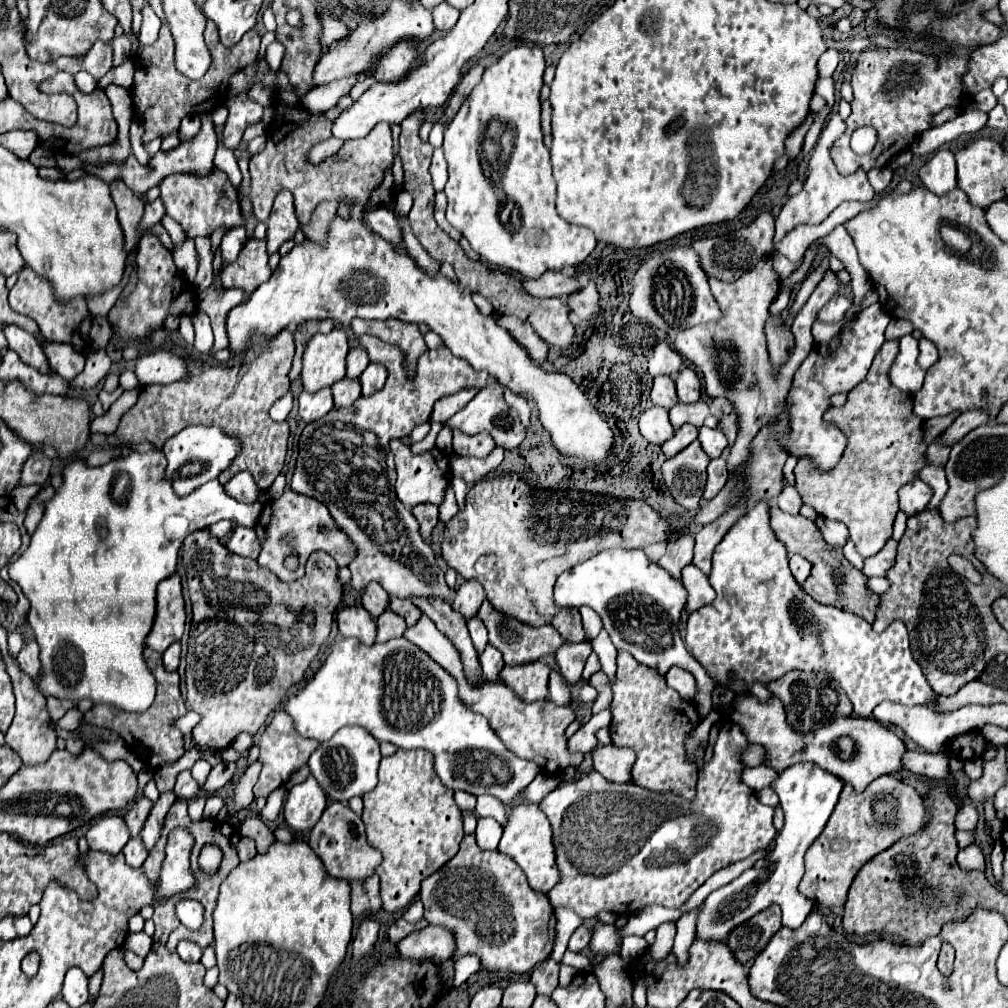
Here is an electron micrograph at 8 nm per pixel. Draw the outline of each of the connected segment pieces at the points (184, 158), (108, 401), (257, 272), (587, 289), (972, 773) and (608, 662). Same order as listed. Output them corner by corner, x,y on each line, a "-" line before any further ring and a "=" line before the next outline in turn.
204,114
202,116
202,130
198,132
198,136
194,136
190,142
182,142
178,148
170,150
170,152
158,152
154,154
152,162
148,166
138,164
138,160
134,156
128,156
124,162
106,162
100,166
92,166
92,164
82,164
82,168
88,174
94,174
98,178
102,178
104,182
114,182
114,180
122,180
136,196
146,194
150,188
158,186
166,176
170,174
194,174
194,176
208,176
212,172
212,158
216,152
216,132
212,126
212,116
=
116,388
114,392
104,392
104,390
102,390
102,392
98,394
98,398
100,398
100,402
102,402
104,410
108,410
108,408
110,408
118,398
120,398
120,394
122,394
122,392
124,392
122,388
=
250,238
242,246
240,256
222,266
222,286
244,290
244,300
248,300
250,294
270,278
270,274
272,270
268,266
266,242
=
590,280
586,286
572,292
568,296
568,308
570,308
570,314
576,320
590,320
590,318
598,316
600,314
600,304
598,304
596,284
=
974,758
974,760
968,760
966,762
966,766
964,766
964,770
966,770
966,774
970,776
970,780
978,780
980,776
982,776
982,760
980,758
=
602,630
596,640
592,640
592,648
596,652
596,656
600,658
602,670
610,676
610,682
614,682
614,674
616,674
616,648
608,636
606,630

